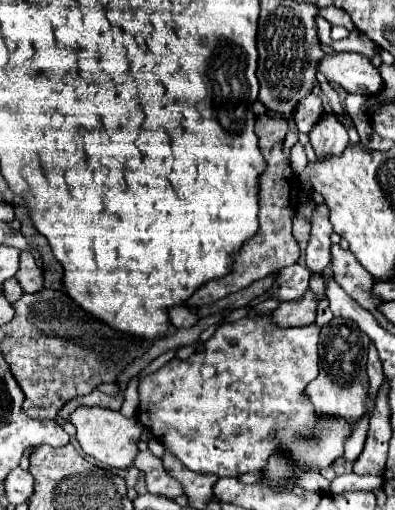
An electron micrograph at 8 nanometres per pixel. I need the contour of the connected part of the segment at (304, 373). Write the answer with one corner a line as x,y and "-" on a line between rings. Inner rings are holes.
259,316
259,318
241,318
233,324
221,324
215,334
205,342
205,350
201,354
193,354
191,358
187,360
179,360
179,358
173,358
169,360
163,368
147,374
141,384
139,384
139,410
137,410
137,422
141,422
143,426
151,428
151,432
157,436
157,440
163,442
163,446
167,450
171,450
189,470
193,472
213,472
217,474
219,478
223,476
239,476
239,474
245,474
245,472
259,472
263,470
263,466
267,464
267,458
271,456
271,450
275,450
277,446
285,448
285,450
291,450
291,454
295,454
295,458
307,458
307,462
311,462
311,466
315,466
317,470
329,466
335,458
343,456
343,444
345,440
349,438
349,430
347,430
347,422
329,422
325,418
315,418
315,412
311,410
311,404
309,402
303,402
303,390
305,386
317,378
319,373
319,326
311,324
311,326
303,326
303,328
279,328
271,322
269,316
-
201,374
215,374
213,378
201,378

